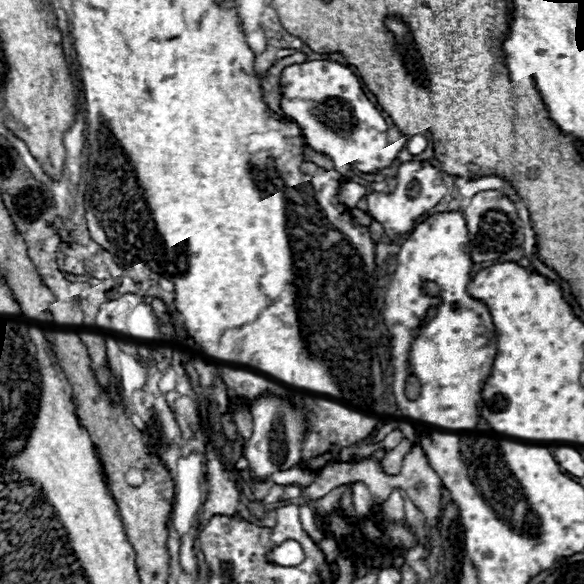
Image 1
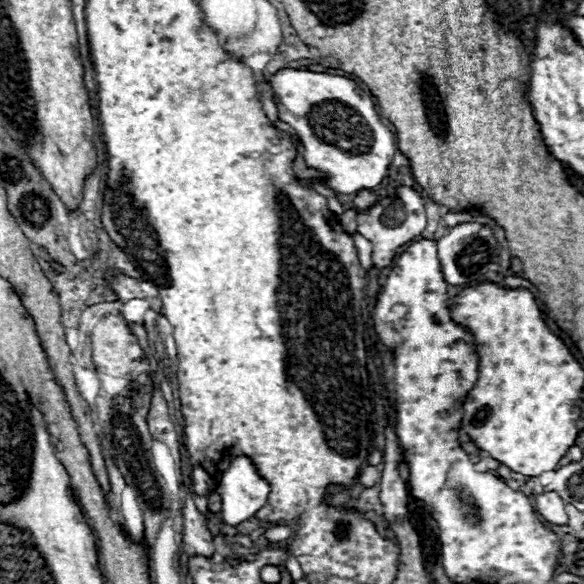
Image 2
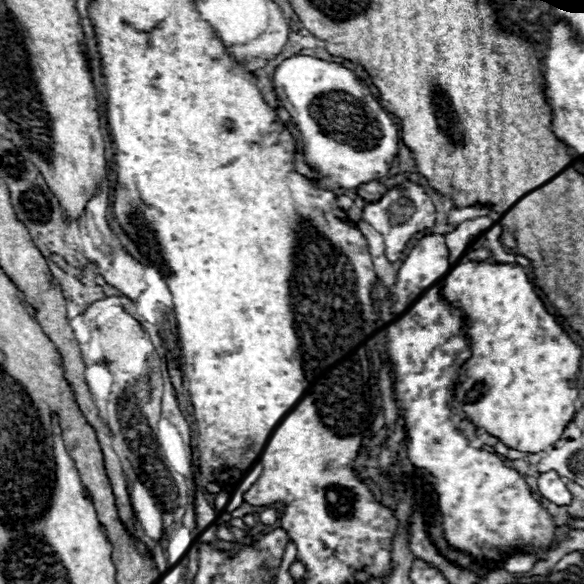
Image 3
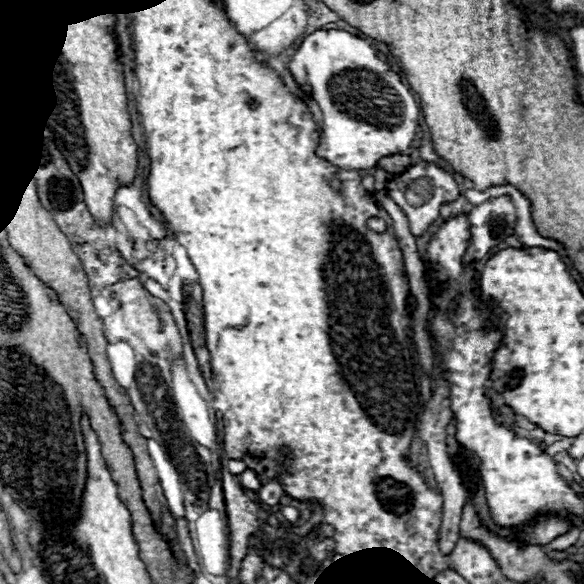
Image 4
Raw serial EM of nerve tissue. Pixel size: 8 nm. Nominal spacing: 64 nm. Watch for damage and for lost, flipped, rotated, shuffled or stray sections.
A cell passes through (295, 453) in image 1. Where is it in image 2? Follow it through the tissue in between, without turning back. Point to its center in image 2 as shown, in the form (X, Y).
(243, 493)

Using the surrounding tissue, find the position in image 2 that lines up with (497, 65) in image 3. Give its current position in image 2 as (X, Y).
(490, 78)

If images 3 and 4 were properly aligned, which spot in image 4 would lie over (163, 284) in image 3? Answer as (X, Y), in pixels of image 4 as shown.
(190, 262)

